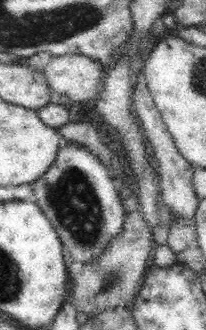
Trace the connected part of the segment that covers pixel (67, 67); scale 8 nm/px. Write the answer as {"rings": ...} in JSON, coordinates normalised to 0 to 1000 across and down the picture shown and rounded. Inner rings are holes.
{"rings":[[[408,167],[257,170],[204,212],[248,276],[325,300],[325,318],[422,318],[471,300],[510,206]]]}

